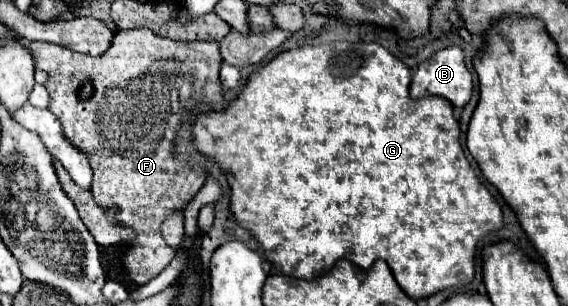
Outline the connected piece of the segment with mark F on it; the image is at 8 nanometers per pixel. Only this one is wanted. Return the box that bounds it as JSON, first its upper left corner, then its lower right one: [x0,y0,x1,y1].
[24,29,224,285]

